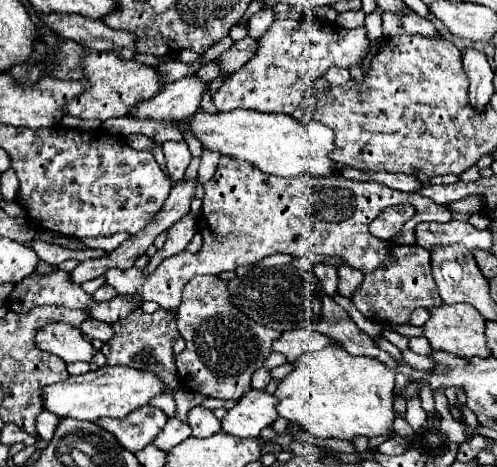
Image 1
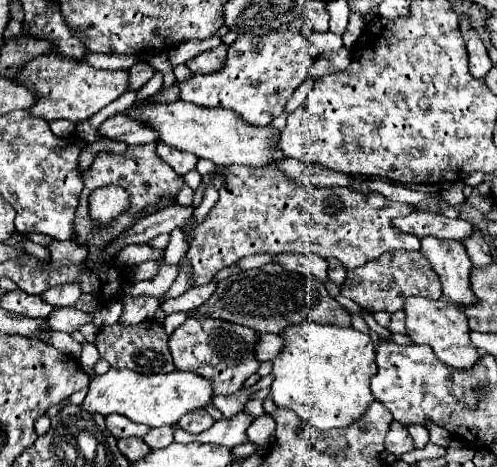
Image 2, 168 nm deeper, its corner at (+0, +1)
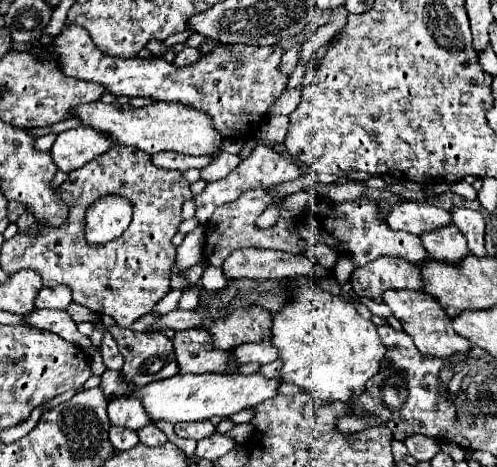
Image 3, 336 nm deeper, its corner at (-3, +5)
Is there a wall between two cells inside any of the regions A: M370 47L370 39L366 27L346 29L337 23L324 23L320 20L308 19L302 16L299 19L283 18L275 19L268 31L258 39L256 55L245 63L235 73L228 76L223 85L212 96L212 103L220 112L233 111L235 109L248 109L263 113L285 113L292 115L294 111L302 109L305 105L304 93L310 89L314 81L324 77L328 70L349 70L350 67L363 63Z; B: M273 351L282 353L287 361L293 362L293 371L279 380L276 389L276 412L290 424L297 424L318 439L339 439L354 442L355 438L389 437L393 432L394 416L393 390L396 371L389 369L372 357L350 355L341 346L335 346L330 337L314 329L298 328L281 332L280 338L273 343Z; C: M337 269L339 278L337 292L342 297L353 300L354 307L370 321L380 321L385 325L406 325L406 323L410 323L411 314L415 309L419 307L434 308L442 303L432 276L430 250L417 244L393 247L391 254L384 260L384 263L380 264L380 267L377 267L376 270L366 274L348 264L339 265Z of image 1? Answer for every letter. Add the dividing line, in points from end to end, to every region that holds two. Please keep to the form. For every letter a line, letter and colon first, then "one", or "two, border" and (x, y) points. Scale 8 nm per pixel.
A: one
B: two, border (333, 343), (328, 343), (318, 350), (304, 353), (293, 362)
C: two, border (364, 274), (363, 280), (352, 296), (353, 299)

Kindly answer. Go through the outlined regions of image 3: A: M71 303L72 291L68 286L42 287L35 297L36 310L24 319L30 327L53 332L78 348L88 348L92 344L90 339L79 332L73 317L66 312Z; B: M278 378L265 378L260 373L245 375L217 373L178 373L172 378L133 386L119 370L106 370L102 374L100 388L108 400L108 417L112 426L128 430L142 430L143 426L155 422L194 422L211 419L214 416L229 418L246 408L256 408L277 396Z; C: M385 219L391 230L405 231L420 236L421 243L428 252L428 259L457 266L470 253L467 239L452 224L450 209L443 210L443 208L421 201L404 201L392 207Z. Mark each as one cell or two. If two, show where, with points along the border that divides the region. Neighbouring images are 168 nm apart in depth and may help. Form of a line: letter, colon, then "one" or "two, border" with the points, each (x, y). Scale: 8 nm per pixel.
A: two, border (36, 309), (56, 308), (65, 310)
B: two, border (108, 401), (118, 397), (135, 397), (151, 419)
C: two, border (451, 224), (423, 231), (419, 235)

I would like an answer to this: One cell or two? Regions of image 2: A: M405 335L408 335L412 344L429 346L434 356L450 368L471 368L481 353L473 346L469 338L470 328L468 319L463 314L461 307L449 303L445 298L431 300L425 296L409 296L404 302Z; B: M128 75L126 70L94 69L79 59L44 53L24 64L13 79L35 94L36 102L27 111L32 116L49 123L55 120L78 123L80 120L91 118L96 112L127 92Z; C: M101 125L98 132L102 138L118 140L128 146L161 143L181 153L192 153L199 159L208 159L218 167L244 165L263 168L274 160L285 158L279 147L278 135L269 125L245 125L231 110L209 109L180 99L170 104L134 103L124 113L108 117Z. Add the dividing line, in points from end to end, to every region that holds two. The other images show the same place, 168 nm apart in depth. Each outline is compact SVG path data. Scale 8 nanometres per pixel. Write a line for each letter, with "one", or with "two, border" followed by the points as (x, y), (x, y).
A: one
B: one
C: two, border (124, 112), (131, 120), (135, 120), (150, 128), (156, 134), (157, 142)

